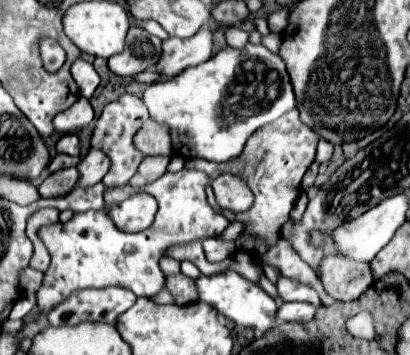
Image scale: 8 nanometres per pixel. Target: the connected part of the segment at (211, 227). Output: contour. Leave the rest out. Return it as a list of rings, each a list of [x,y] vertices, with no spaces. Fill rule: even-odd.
[[[182,169],[178,173],[164,173],[158,181],[146,187],[116,187],[106,193],[106,205],[116,205],[128,195],[146,191],[148,195],[156,197],[158,211],[154,223],[138,233],[120,231],[106,209],[100,211],[84,211],[74,215],[68,223],[54,223],[40,227],[38,237],[42,239],[44,247],[48,249],[52,263],[44,273],[44,283],[36,293],[36,301],[40,307],[40,317],[32,327],[26,327],[20,333],[20,339],[34,337],[42,327],[48,325],[46,313],[58,305],[58,301],[66,299],[74,289],[88,289],[88,287],[124,287],[134,291],[138,297],[152,297],[164,287],[164,273],[158,267],[160,257],[170,245],[204,241],[208,237],[220,235],[228,227],[228,219],[222,213],[216,213],[208,201],[204,187],[208,185],[206,173]]]

